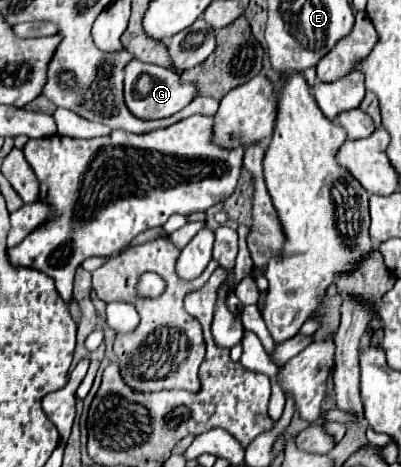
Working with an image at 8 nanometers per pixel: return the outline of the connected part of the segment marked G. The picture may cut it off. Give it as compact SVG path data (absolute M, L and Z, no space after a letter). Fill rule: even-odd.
M134 61L126 67L126 83L124 83L124 99L126 105L134 115L140 119L162 119L170 117L178 111L182 111L188 103L192 103L198 95L196 83L182 83L180 75L176 71L170 71L166 67L154 65L154 63L142 63Z

